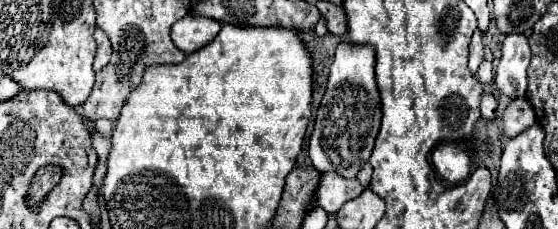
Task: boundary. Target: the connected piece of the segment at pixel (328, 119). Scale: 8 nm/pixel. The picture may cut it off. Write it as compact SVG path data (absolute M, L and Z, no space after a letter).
M341 43L337 47L327 81L327 91L319 105L315 127L311 133L309 141L311 163L321 173L333 171L345 179L353 179L371 157L371 149L379 133L379 123L381 123L381 101L373 75L373 51Z

